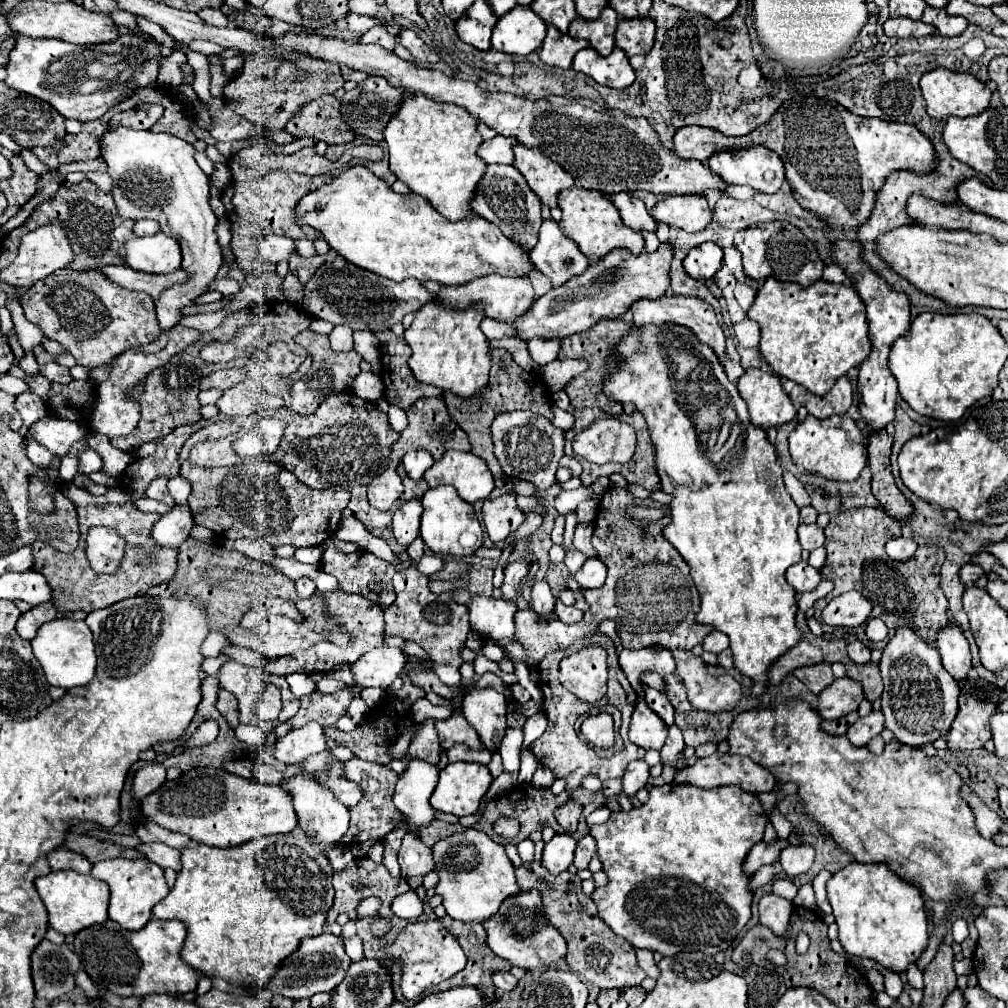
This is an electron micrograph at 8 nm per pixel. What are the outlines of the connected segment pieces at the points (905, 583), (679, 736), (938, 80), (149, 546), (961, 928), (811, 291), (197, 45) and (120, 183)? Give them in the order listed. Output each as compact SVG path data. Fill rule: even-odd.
M855 508L839 512L825 528L825 536L827 562L821 568L821 574L829 576L835 582L835 588L827 598L815 604L815 618L821 623L823 632L832 634L835 630L821 620L825 604L843 594L843 590L865 590L865 596L873 598L873 618L881 618L887 624L889 636L893 636L895 624L915 620L917 634L921 634L921 638L929 644L935 642L937 630L941 630L941 626L949 620L947 598L939 588L939 572L945 562L945 550L941 546L919 546L917 554L905 562L889 560L885 554L885 542L899 536L899 524L881 508Z
M671 726L671 728L669 728L667 742L665 742L665 746L661 748L661 762L667 764L667 766L673 766L673 768L677 768L677 770L685 768L685 766L687 766L687 760L685 760L685 756L683 756L683 750L685 750L683 732L681 732L677 726Z
M935 68L921 78L921 90L927 104L927 114L935 120L945 120L949 116L977 116L991 102L991 90L987 84L977 80L973 74L959 74L945 68Z
M107 504L103 508L85 506L77 508L79 516L79 548L71 554L63 554L47 546L45 542L37 540L33 544L33 556L35 556L35 570L41 572L49 586L53 588L53 604L57 610L63 612L75 612L85 610L90 613L97 608L107 608L119 600L145 594L151 586L159 586L169 582L177 572L177 550L175 548L157 548L151 538L151 528L157 522L159 514L141 512L131 504ZM93 526L105 526L119 532L119 536L125 540L125 548L129 548L129 558L123 558L123 570L117 570L113 574L95 574L85 558L85 538L89 528Z
M957 918L955 922L953 922L953 926L951 926L951 932L953 932L953 940L957 942L957 944L961 944L967 936L969 936L969 930L967 930L967 922L963 920L963 918Z
M767 278L765 284L757 290L755 302L747 314L751 320L755 320L761 326L759 350L761 350L763 358L767 360L767 364L779 376L795 380L797 384L803 384L813 394L829 392L837 378L847 374L849 368L859 366L863 362L863 358L867 358L871 352L865 304L853 286L817 280L807 288L799 288L799 286L793 286L793 282L789 284L789 282L781 282L777 278Z
M191 40L191 42L189 42L189 48L195 50L195 52L201 52L201 54L207 54L207 56L209 56L209 52L223 50L221 46L213 44L213 42L209 42L209 40Z
M113 128L101 136L99 146L107 174L113 180L109 194L115 200L117 214L131 220L151 218L159 222L165 234L177 238L181 244L181 270L187 272L187 280L163 290L155 300L159 326L161 330L169 330L181 320L181 310L193 306L195 300L207 292L223 264L215 234L217 218L209 206L209 178L197 166L193 146L169 134Z

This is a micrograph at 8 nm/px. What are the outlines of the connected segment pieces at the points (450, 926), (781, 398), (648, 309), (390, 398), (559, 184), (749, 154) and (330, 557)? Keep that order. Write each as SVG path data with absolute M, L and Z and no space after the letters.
M445 916L441 922L443 922L445 930L459 940L459 944L461 944L465 956L467 956L467 966L465 966L465 970L459 972L457 976L453 976L453 978L441 982L441 984L437 986L437 990L449 990L449 988L455 988L455 986L475 986L475 988L483 994L485 1002L495 1002L495 1000L497 1000L497 988L495 988L491 976L493 976L495 972L507 972L507 970L511 970L511 964L489 950L489 946L485 944L487 934L485 934L483 924L477 924L477 922L467 922L467 924L465 924L465 922L453 922L449 916Z
M759 368L745 370L737 382L737 390L749 406L753 424L763 430L781 426L797 414L789 396L783 392L781 380Z
M677 294L661 296L657 300L643 298L643 300L637 300L637 302L631 304L629 314L631 314L631 322L639 328L645 326L645 324L679 324L679 326L685 326L697 336L697 340L701 344L707 344L717 354L721 364L725 362L725 356L727 356L727 352L725 352L725 334L723 334L723 328L717 322L715 310L707 302L703 302L699 298L691 298L691 296L677 296Z
M385 330L385 332L379 332L377 338L381 340L381 362L383 362L381 376L385 384L383 398L389 404L395 404L401 410L407 410L419 398L443 396L441 388L421 384L413 378L413 372L407 366L411 348L407 346L403 336L395 336L391 330Z
M517 144L513 150L515 150L513 166L523 174L531 190L541 198L541 202L549 208L555 208L559 192L571 188L575 184L573 178L561 166L557 166L557 162L545 158L535 148L525 148L523 144Z
M765 146L725 150L709 158L707 166L727 184L745 184L765 194L775 194L785 180L783 160Z
M333 546L325 548L323 552L323 558L321 558L321 568L335 576L339 580L339 586L341 590L347 590L347 592L357 592L365 598L369 598L371 602L377 602L379 606L383 608L389 608L393 602L395 602L395 590L393 590L393 574L401 568L401 566L391 566L387 564L385 560L377 558L375 554L371 552L365 552L365 550L357 550L353 554L345 554Z

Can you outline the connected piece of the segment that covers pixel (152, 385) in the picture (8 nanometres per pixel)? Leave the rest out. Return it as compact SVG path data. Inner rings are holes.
M201 340L195 342L193 346L185 348L181 354L175 354L165 366L153 370L147 376L147 380L143 384L143 394L139 398L141 420L139 420L137 428L133 430L133 434L129 434L125 438L119 438L119 440L111 440L111 444L115 448L129 452L129 450L141 446L143 442L151 442L155 438L167 436L177 426L195 424L197 420L201 420L201 414L199 414L201 404L197 400L201 378L209 376L211 372L215 372L219 368L231 368L231 362L229 364L207 364L207 362L201 362L199 350L201 350Z

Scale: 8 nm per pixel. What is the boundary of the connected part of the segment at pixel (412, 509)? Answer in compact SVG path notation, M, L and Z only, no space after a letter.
M407 500L403 502L395 514L393 514L393 536L401 546L409 546L413 538L419 536L419 518L421 518L421 502L419 500Z

